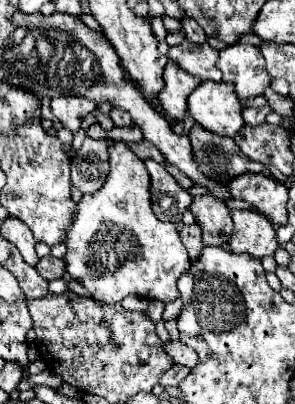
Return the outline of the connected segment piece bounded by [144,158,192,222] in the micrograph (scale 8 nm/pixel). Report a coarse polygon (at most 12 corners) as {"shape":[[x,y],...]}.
{"shape":[[154,160],[150,174],[152,210],[164,222],[180,222],[192,198]]}

